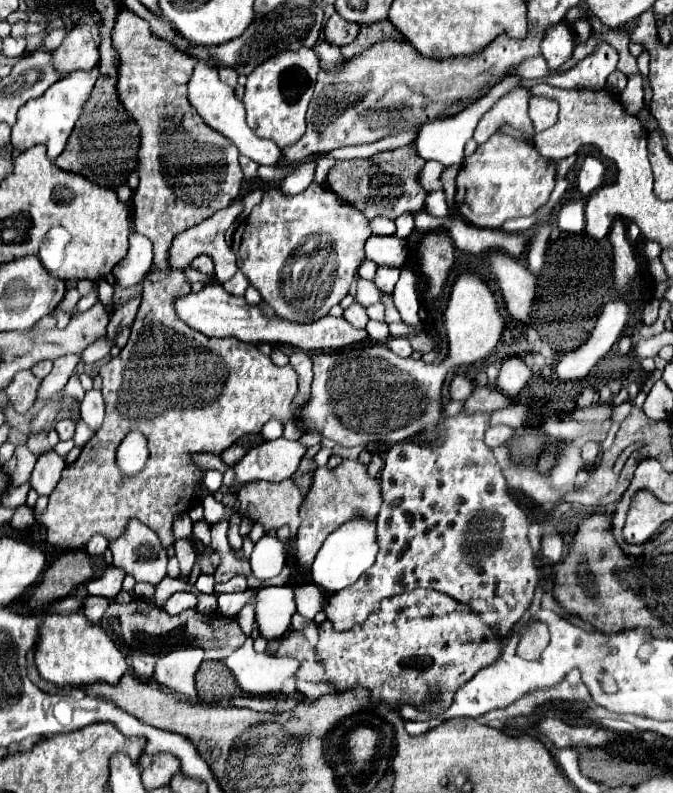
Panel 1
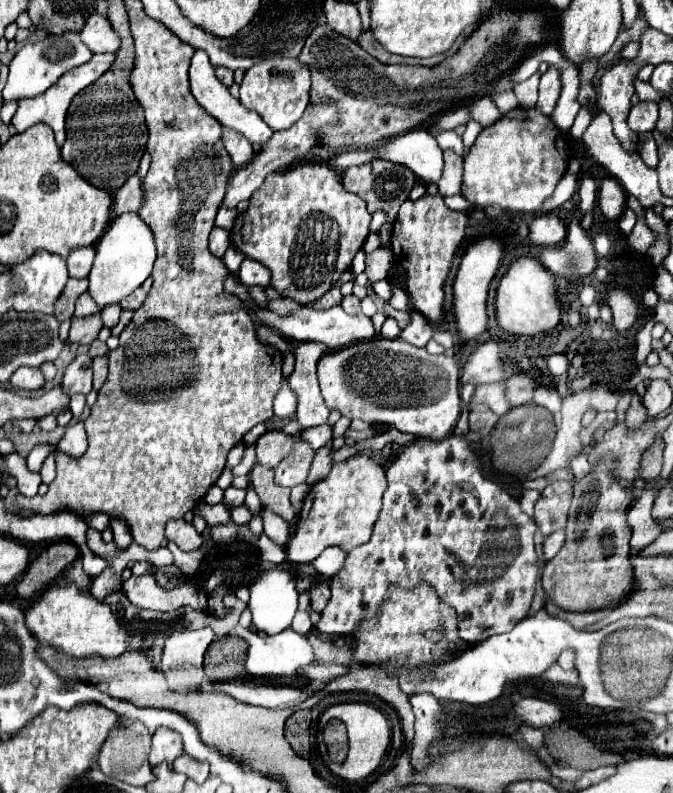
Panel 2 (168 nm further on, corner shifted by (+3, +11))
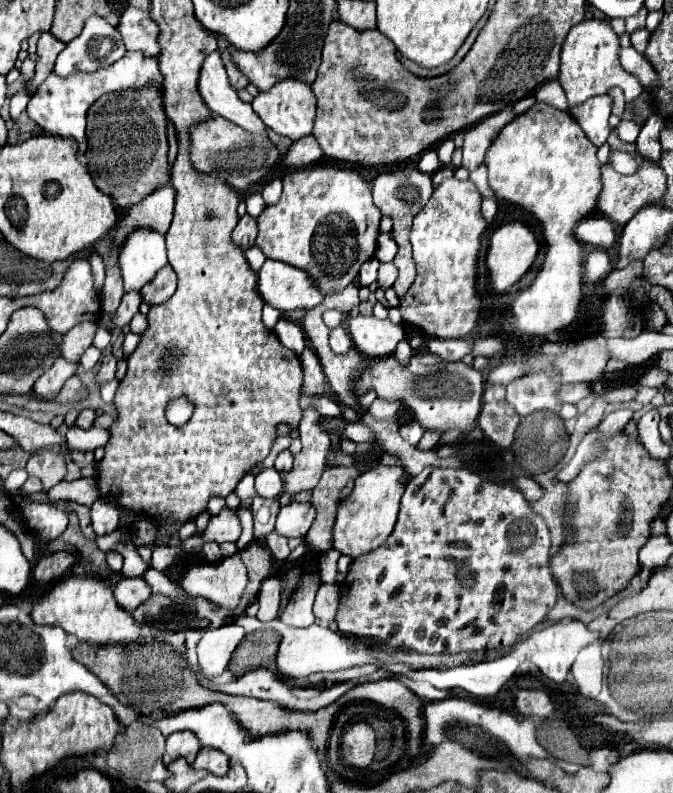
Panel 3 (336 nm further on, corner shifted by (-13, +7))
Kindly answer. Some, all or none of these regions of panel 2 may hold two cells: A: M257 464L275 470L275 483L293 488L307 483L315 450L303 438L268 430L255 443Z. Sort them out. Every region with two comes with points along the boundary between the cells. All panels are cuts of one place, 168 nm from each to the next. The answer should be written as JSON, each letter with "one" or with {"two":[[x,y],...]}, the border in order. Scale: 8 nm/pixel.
{"A":{"two":[[298,437],[295,445],[275,469]]}}

